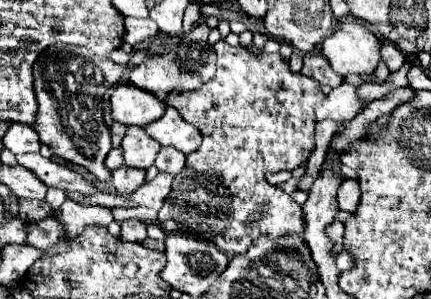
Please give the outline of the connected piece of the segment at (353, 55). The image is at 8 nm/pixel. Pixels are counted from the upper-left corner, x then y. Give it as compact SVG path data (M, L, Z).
M347 20L323 42L323 54L331 68L345 74L373 74L379 62L381 40L357 20Z

